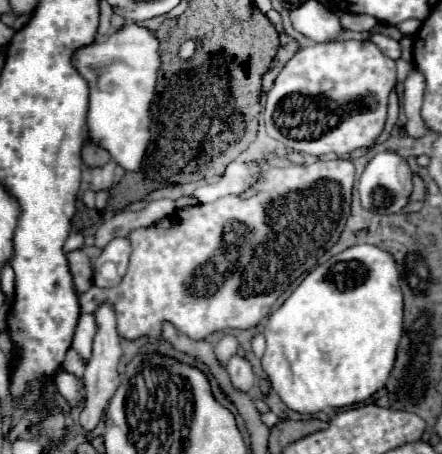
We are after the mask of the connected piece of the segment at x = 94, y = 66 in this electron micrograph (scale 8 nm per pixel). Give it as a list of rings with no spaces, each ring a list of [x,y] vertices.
[[[128,21],[120,29],[110,33],[108,39],[84,45],[72,55],[72,65],[90,85],[90,103],[86,117],[90,141],[106,149],[112,159],[126,171],[138,171],[148,147],[150,103],[160,69],[158,47],[160,41],[154,31]]]

